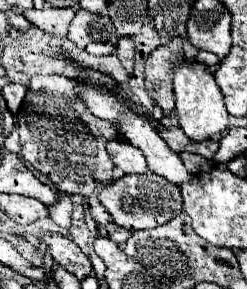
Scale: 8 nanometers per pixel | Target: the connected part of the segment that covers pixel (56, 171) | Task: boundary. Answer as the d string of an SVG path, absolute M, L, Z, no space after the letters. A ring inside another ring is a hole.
M32 76L26 100L22 102L22 108L18 112L18 126L24 160L30 162L38 172L48 176L58 192L90 198L114 180L114 162L106 152L106 142L120 140L122 134L118 132L114 122L102 120L88 110L86 102L80 96L78 80L66 76Z

